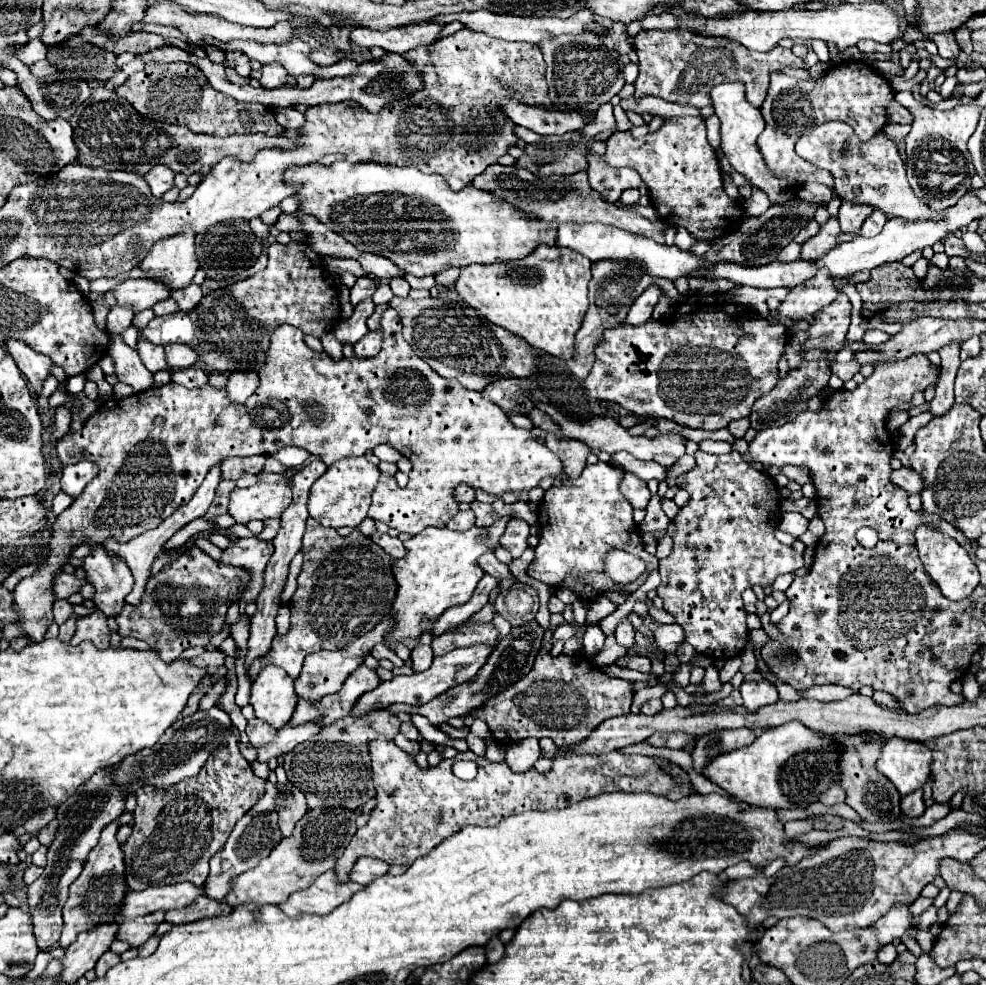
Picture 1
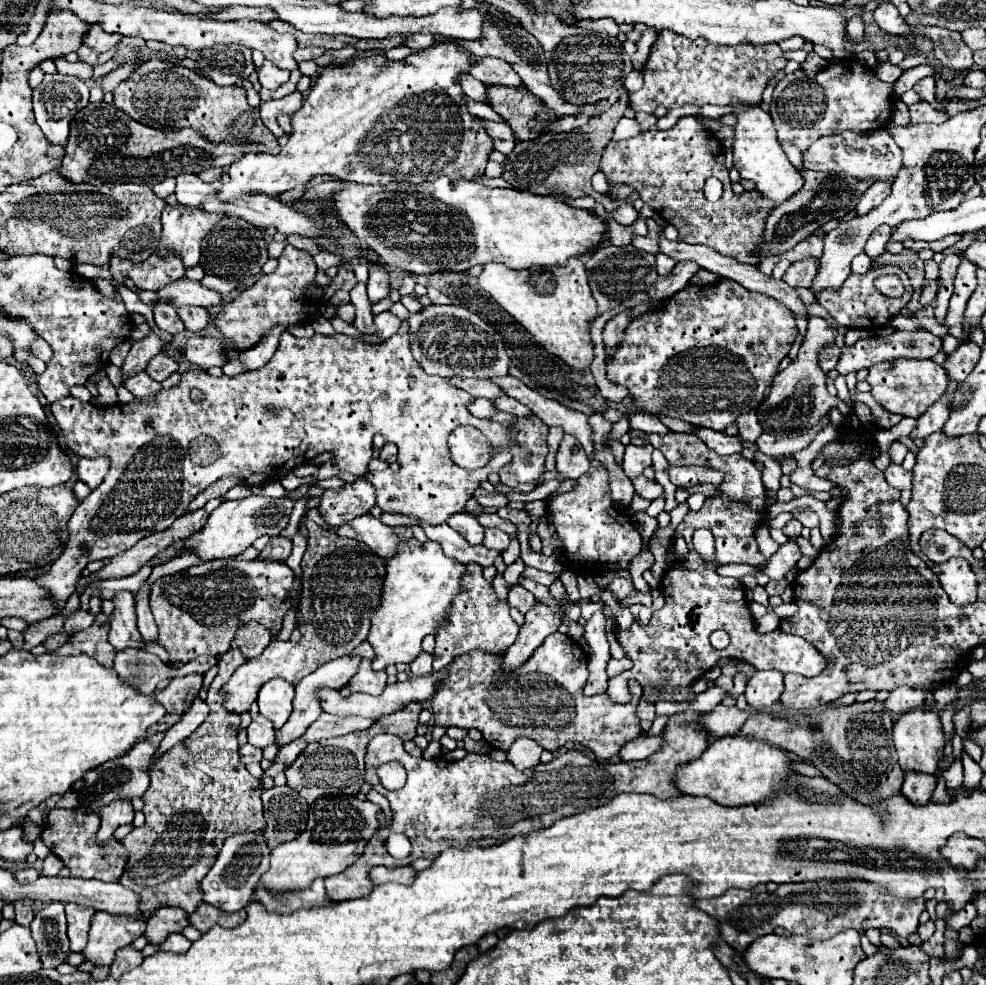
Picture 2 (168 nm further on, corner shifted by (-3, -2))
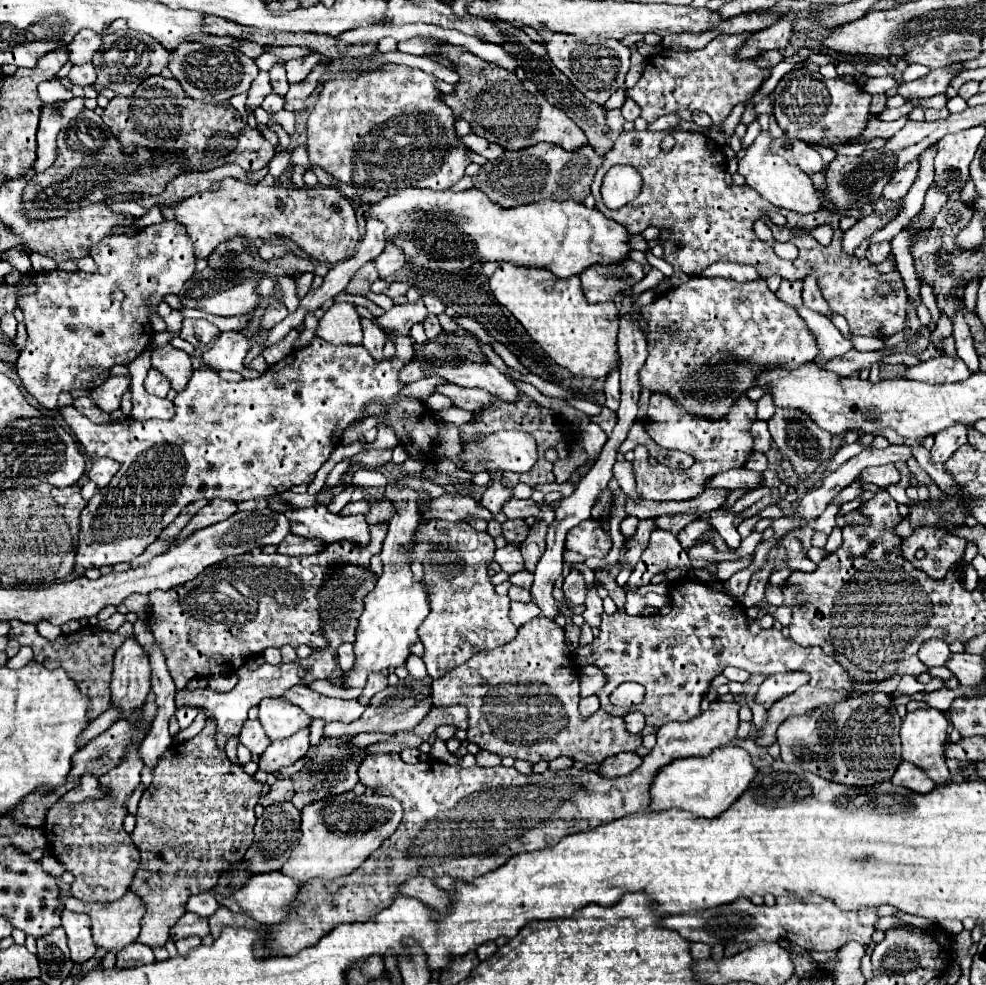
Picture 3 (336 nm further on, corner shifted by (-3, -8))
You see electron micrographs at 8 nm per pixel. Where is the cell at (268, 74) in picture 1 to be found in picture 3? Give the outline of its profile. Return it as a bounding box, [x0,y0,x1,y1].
[246,72,272,114]

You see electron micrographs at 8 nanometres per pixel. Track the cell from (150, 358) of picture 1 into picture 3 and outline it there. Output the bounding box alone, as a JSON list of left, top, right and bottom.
[144,368,170,398]

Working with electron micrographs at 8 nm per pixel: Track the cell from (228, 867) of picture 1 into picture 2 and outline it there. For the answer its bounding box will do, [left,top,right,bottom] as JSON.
[200,830,270,912]

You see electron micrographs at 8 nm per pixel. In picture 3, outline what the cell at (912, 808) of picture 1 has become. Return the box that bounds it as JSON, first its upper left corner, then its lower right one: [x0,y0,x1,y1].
[890,762,936,794]

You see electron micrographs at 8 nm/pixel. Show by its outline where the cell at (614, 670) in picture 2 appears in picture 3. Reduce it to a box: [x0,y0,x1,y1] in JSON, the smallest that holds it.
[580,666,606,698]

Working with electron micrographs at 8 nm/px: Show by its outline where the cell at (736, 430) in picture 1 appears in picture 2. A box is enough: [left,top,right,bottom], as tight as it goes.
[736,412,762,442]

